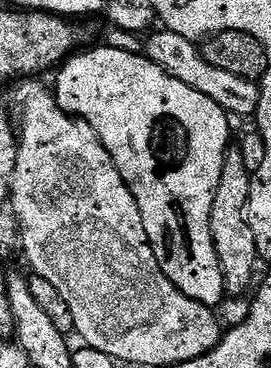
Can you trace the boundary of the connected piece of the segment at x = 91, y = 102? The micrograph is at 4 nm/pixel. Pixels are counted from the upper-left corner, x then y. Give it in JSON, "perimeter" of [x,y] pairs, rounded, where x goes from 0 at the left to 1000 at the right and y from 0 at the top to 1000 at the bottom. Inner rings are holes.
{"perimeter":[[[391,125],[351,130],[339,141],[321,139],[295,139],[232,166],[210,196],[218,209],[207,212],[203,228],[196,226],[203,274],[225,288],[225,299],[284,310],[295,326],[328,332],[328,342],[343,342],[343,353],[373,375],[387,408],[402,408],[446,484],[461,484],[461,495],[520,571],[520,603],[535,614],[542,655],[565,668],[565,693],[579,701],[609,755],[624,755],[624,766],[638,766],[638,777],[653,777],[653,788],[668,788],[668,799],[742,821],[760,837],[804,840],[804,826],[830,815],[830,796],[823,791],[815,723],[801,712],[801,690],[786,668],[779,573],[786,571],[786,538],[801,527],[801,505],[815,495],[815,451],[830,451],[830,418],[856,389],[849,337],[856,329],[845,323],[841,304],[815,288],[801,288],[801,277],[786,277],[786,266],[756,266],[756,255],[712,245],[712,234],[683,234],[683,223],[653,223],[653,212],[609,201],[609,190],[594,190],[594,179],[579,179],[557,163],[546,163],[539,149],[476,147],[461,136],[417,136]]]}

